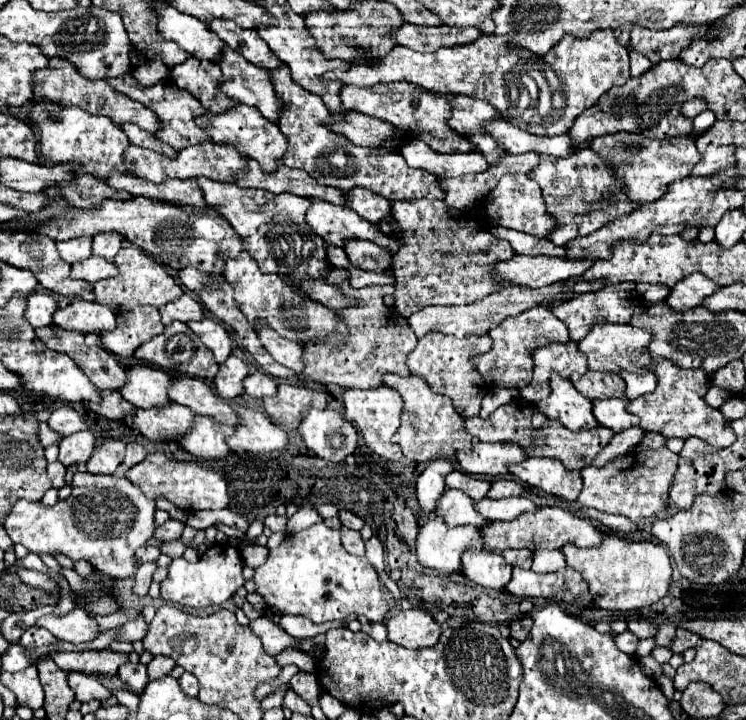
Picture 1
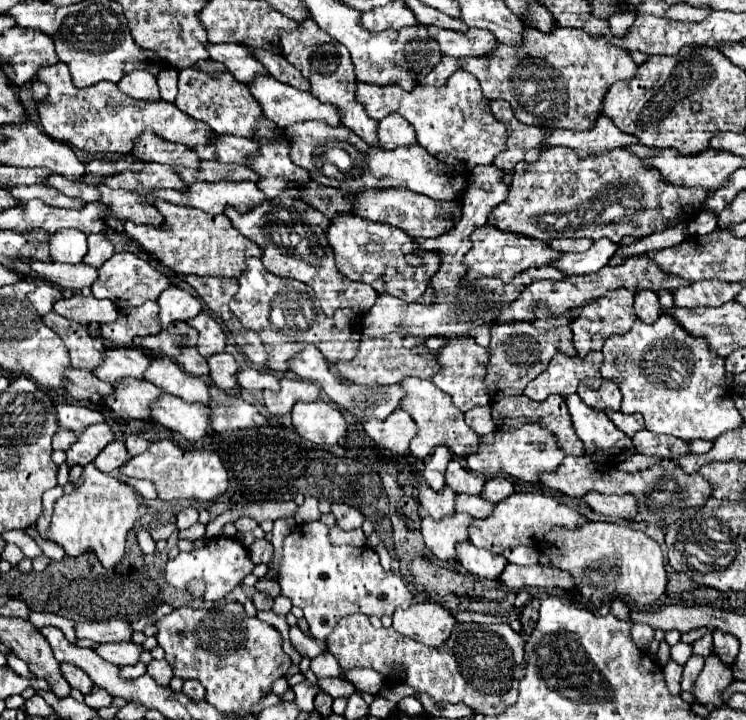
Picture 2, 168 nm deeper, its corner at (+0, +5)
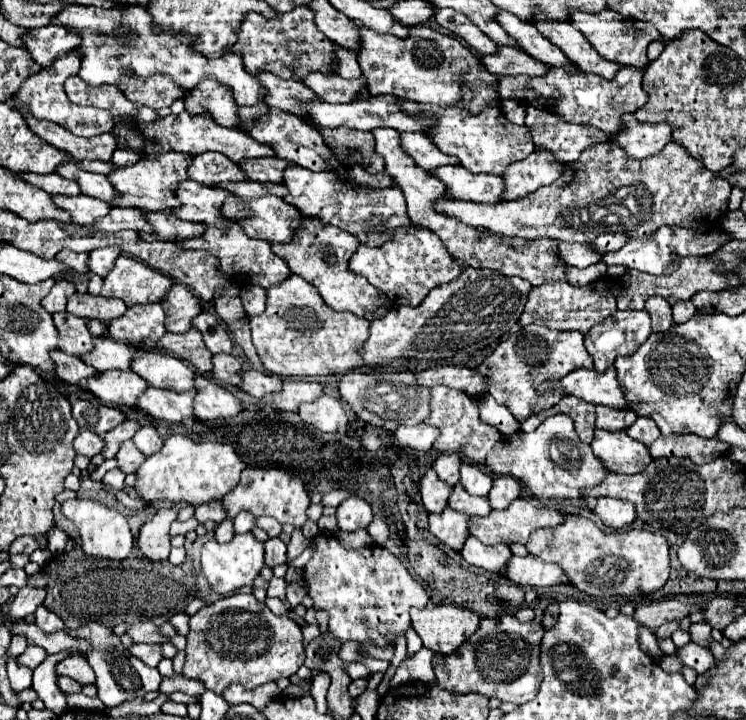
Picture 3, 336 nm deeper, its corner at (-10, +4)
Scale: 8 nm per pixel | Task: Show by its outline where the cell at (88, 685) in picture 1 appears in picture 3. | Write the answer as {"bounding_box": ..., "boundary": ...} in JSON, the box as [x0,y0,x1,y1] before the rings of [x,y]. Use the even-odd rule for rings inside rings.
{"bounding_box":[56,655,96,685],"boundary":[[[68,655],[66,659],[62,659],[56,665],[56,673],[72,677],[80,685],[90,685],[90,683],[96,681],[96,675],[94,675],[90,663],[86,659],[82,659],[80,655]]]}

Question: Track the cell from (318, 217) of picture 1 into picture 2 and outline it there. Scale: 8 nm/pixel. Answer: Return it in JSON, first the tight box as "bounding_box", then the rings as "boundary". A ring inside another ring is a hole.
{"bounding_box":[326,216,440,304],"boundary":[[[338,216],[332,220],[326,236],[328,236],[330,246],[334,248],[336,266],[340,274],[344,274],[350,280],[358,280],[366,284],[374,284],[378,280],[382,284],[392,282],[392,288],[376,288],[376,292],[392,294],[408,304],[420,298],[420,294],[428,288],[428,280],[440,268],[438,254],[420,250],[408,234],[382,222],[370,222],[360,216]],[[408,254],[420,254],[424,258],[424,266],[408,266],[406,262]]]}

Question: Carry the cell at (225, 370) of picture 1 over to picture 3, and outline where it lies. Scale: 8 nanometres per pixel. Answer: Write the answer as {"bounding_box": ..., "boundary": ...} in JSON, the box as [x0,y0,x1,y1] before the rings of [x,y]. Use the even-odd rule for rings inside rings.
{"bounding_box":[212,353,242,385],"boundary":[[[218,353],[212,357],[214,369],[212,369],[212,377],[222,381],[222,383],[230,383],[230,385],[240,385],[242,377],[242,363],[234,357],[234,355],[226,355],[226,353]]]}

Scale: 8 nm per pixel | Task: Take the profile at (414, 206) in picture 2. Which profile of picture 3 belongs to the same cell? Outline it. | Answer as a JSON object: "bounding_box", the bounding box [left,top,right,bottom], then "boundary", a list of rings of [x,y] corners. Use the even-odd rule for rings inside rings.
{"bounding_box":[434,143,730,243],"boundary":[[[596,143],[594,147],[584,149],[584,159],[574,163],[566,163],[562,175],[534,193],[528,193],[520,199],[508,203],[472,203],[472,201],[456,201],[456,199],[440,199],[434,203],[434,209],[446,217],[454,217],[470,227],[484,227],[492,233],[502,231],[504,235],[518,235],[526,239],[558,239],[558,241],[574,241],[574,243],[590,243],[602,233],[624,233],[630,239],[650,239],[658,227],[700,227],[704,221],[716,223],[722,219],[730,199],[730,183],[726,179],[718,179],[716,173],[708,171],[702,163],[688,155],[684,147],[678,143],[666,143],[666,147],[652,157],[646,159],[630,159],[616,143]],[[632,195],[632,207],[624,205],[624,199]]]}

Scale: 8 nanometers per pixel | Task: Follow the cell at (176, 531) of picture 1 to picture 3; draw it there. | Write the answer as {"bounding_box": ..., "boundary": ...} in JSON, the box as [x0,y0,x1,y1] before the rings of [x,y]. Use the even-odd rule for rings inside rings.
{"bounding_box":[194,501,226,523],"boundary":[[[212,501],[212,503],[204,503],[200,507],[194,509],[194,517],[198,519],[198,523],[206,523],[208,519],[216,521],[216,523],[222,523],[226,517],[224,517],[224,507],[220,501]]]}

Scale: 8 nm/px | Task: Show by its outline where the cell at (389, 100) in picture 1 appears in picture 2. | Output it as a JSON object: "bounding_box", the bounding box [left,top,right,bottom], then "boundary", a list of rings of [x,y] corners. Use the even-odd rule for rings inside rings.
{"bounding_box":[356,70,508,172],"boundary":[[[464,70],[452,74],[440,88],[416,86],[412,92],[406,92],[400,86],[374,86],[358,82],[356,100],[374,120],[386,118],[388,114],[398,114],[408,120],[416,130],[418,144],[434,158],[450,166],[464,164],[470,172],[478,164],[492,164],[496,154],[506,150],[508,130],[504,122],[492,116],[492,110],[488,110],[488,100],[480,94],[480,84]]]}

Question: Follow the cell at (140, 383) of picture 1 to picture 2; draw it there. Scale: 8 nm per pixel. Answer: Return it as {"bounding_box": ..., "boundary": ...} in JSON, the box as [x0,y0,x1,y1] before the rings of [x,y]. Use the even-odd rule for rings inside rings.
{"bounding_box":[94,346,150,384],"boundary":[[[114,346],[104,350],[104,362],[100,362],[100,370],[94,370],[94,374],[110,384],[120,382],[122,378],[142,380],[148,364],[150,364],[150,358],[140,348]]]}

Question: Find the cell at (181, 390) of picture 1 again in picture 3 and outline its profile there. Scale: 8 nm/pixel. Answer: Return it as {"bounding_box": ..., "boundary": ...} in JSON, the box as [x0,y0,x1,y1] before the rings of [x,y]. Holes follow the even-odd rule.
{"bounding_box":[134,351,194,391],"boundary":[[[138,351],[134,355],[134,373],[142,375],[152,387],[170,389],[170,391],[192,391],[194,373],[182,361],[166,353]]]}

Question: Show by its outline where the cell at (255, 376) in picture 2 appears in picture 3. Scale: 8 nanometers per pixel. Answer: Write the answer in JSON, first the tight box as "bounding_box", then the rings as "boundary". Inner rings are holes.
{"bounding_box":[240,369,282,397],"boundary":[[[248,369],[248,371],[242,371],[242,385],[240,387],[246,393],[250,393],[252,397],[264,397],[268,393],[282,389],[282,377],[272,375],[272,373],[262,373],[256,369]]]}

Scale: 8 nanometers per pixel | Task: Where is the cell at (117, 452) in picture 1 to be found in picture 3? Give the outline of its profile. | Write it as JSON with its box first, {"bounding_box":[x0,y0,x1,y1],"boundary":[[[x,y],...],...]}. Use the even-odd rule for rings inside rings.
{"bounding_box":[116,441,144,473],"boundary":[[[126,441],[122,443],[120,451],[116,453],[116,461],[118,461],[118,467],[124,471],[124,473],[136,473],[138,467],[144,463],[144,455],[136,449],[136,445],[132,441]]]}

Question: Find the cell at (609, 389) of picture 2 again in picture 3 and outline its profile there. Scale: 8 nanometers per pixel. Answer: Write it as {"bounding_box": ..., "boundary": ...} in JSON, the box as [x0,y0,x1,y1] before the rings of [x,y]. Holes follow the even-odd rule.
{"bounding_box":[596,405,636,431],"boundary":[[[596,405],[596,427],[608,429],[608,431],[618,431],[630,427],[634,423],[636,413],[632,409],[614,409],[606,405]]]}

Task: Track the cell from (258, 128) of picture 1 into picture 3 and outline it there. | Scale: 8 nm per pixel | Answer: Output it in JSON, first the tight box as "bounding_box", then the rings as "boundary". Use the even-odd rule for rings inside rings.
{"bounding_box":[284,163,412,247],"boundary":[[[296,163],[284,169],[284,185],[288,189],[288,195],[284,197],[286,203],[300,209],[304,215],[320,217],[324,223],[336,225],[352,233],[354,237],[358,237],[360,243],[366,243],[368,247],[380,247],[382,243],[386,243],[386,231],[412,225],[406,213],[404,195],[398,187],[390,187],[386,191],[372,191],[368,187],[356,187],[340,181],[330,171],[310,171]]]}

